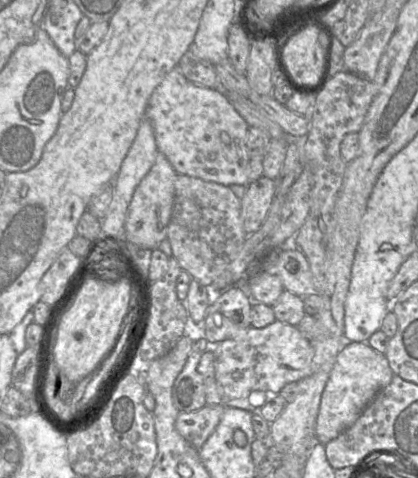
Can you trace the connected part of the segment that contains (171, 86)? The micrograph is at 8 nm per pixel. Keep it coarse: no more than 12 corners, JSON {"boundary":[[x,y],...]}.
{"boundary":[[175,68],[144,119],[176,173],[248,186],[249,126]]}

